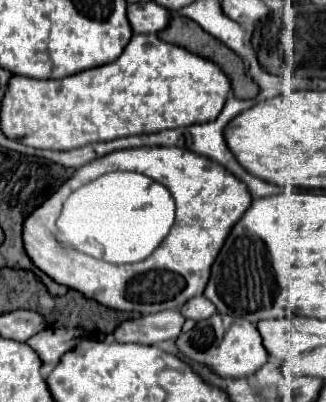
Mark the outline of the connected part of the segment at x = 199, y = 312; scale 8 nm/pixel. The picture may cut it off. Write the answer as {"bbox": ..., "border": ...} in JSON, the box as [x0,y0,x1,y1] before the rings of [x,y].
{"bbox":[180,297,216,321],"border":[[[192,297],[188,303],[184,303],[184,307],[180,309],[180,313],[186,317],[186,319],[194,319],[194,321],[200,321],[200,319],[206,319],[210,317],[212,313],[216,311],[214,303],[208,301],[206,297]]]}

